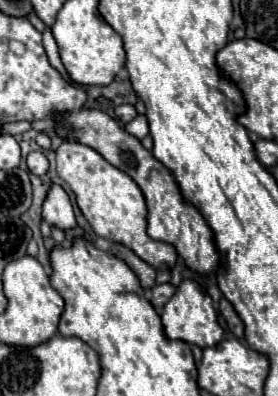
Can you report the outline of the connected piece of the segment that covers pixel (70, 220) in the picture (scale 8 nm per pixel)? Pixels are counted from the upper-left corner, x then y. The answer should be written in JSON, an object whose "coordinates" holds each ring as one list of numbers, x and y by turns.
{"coordinates":[[52,183,50,191,48,191,46,199,44,199,42,217,44,217,44,221,48,221,50,225,54,225,54,227,58,227,62,231,76,225,70,199,68,199,66,191,56,183]]}

